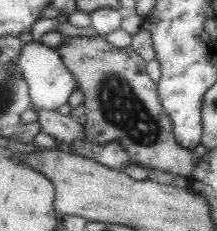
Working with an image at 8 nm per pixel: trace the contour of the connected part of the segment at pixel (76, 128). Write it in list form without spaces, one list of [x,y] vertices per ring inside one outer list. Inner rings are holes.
[[[31,103],[31,108],[35,109],[36,114],[38,115],[37,128],[43,130],[44,132],[51,135],[53,138],[56,138],[57,141],[61,141],[62,143],[74,143],[74,141],[78,141],[78,139],[85,139],[86,132],[85,127],[78,123],[77,119],[73,119],[69,115],[60,115],[57,111],[49,111],[33,107]]]

